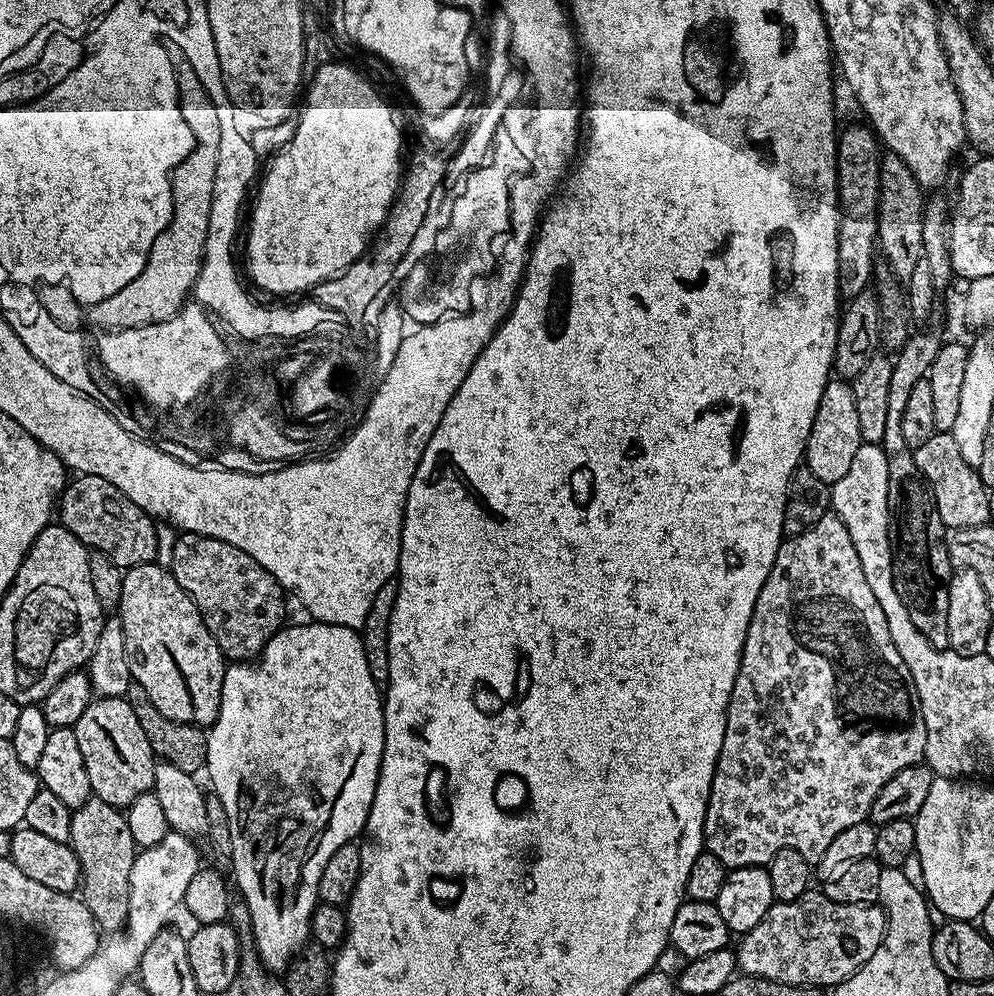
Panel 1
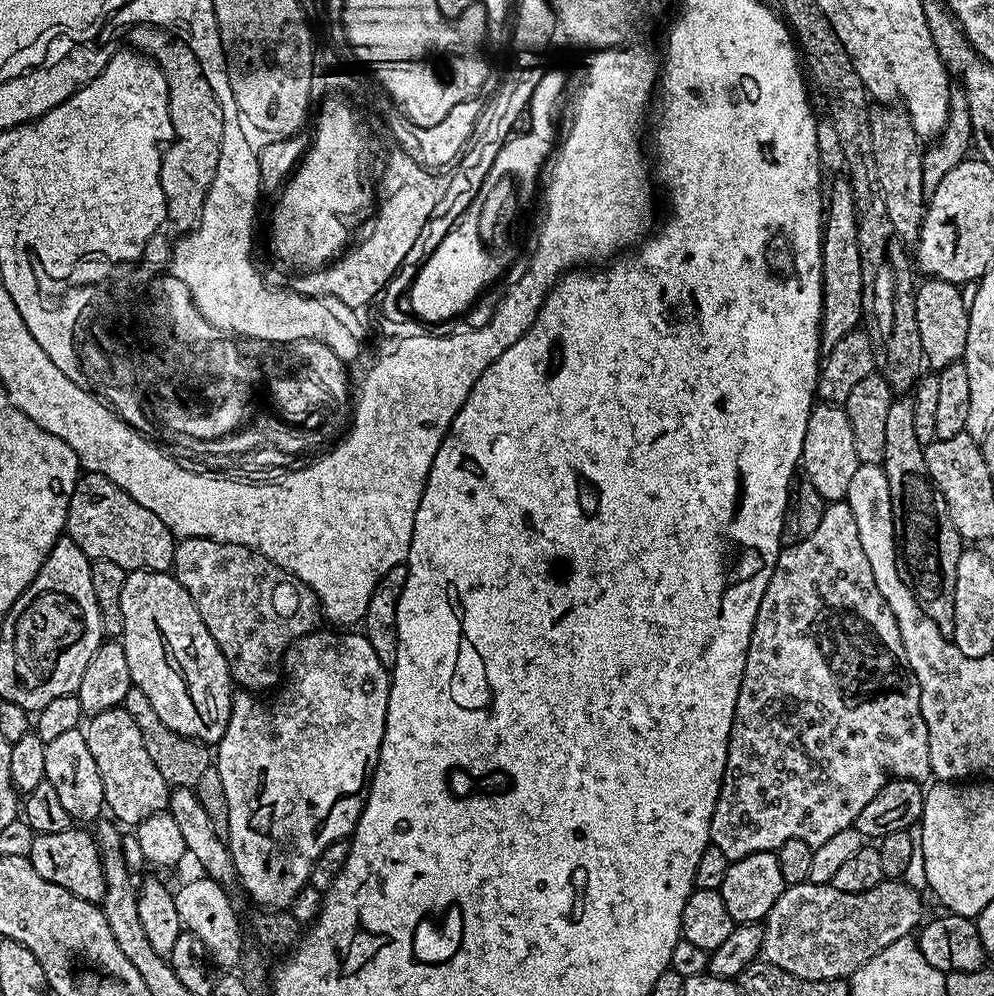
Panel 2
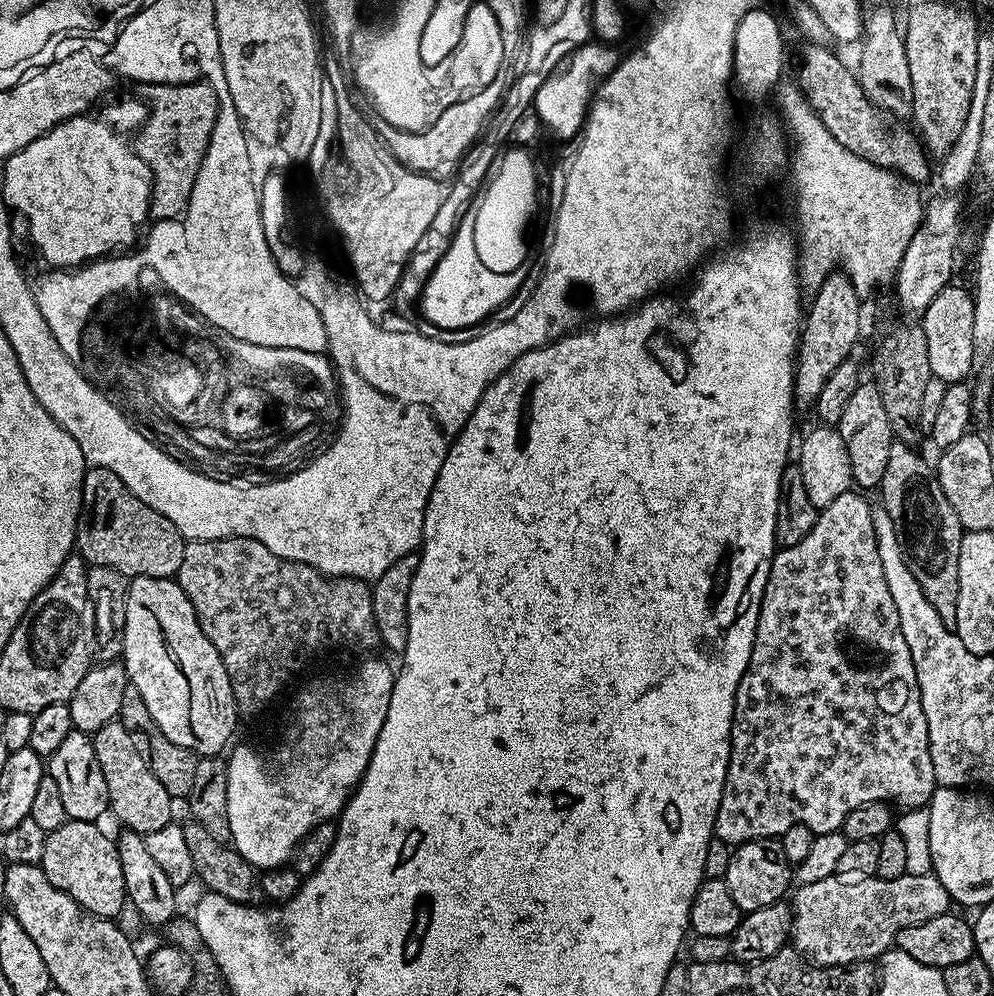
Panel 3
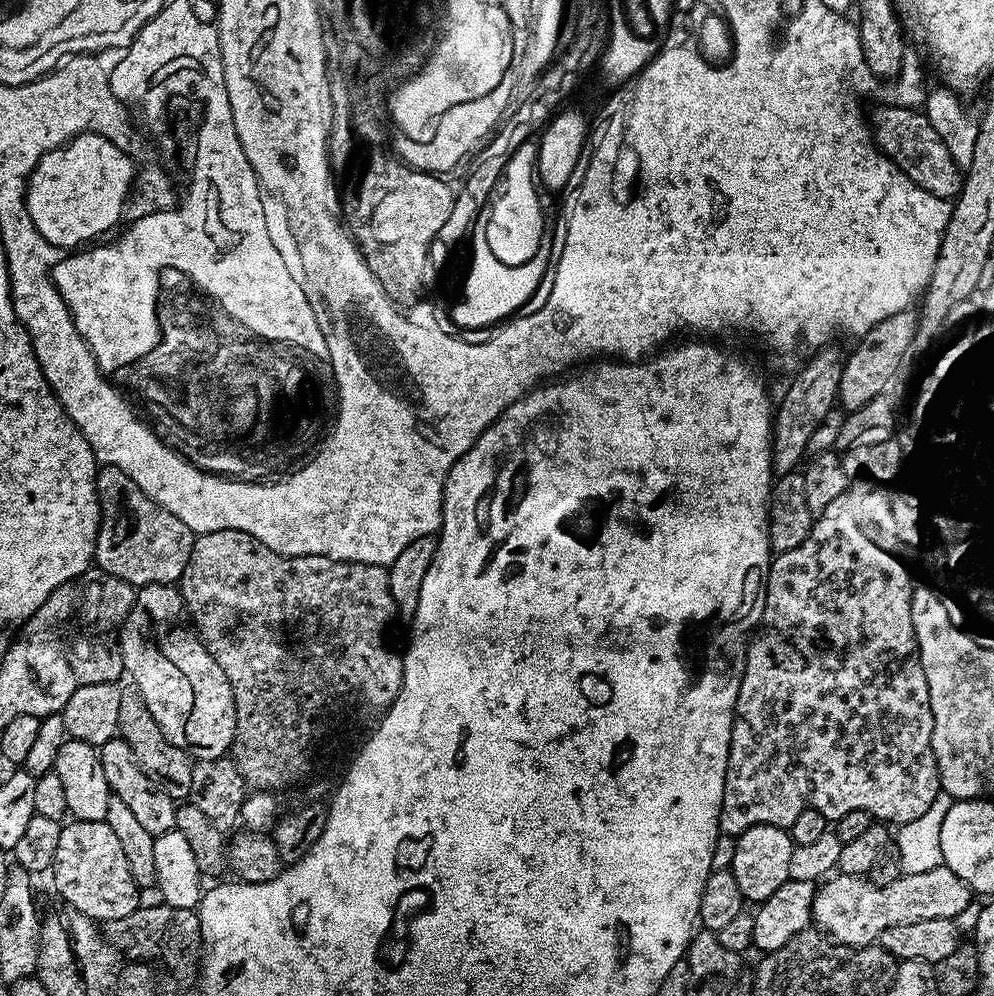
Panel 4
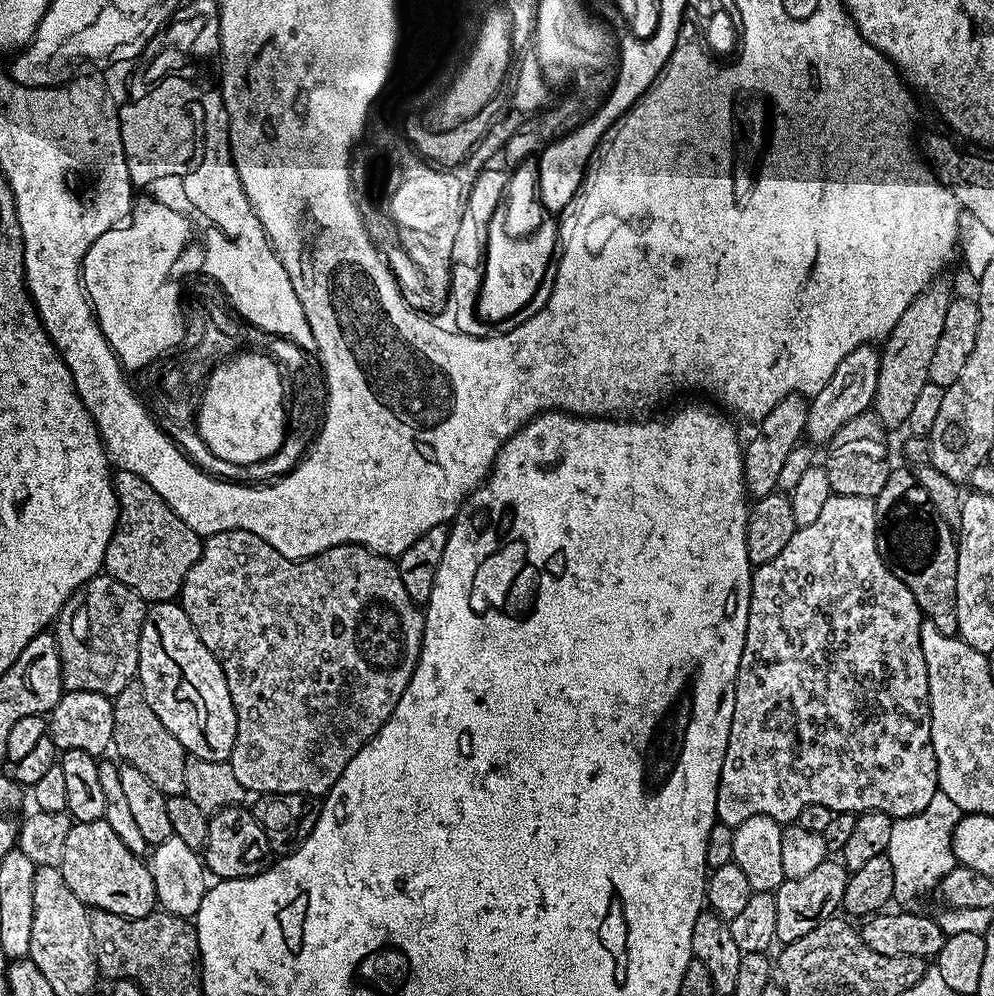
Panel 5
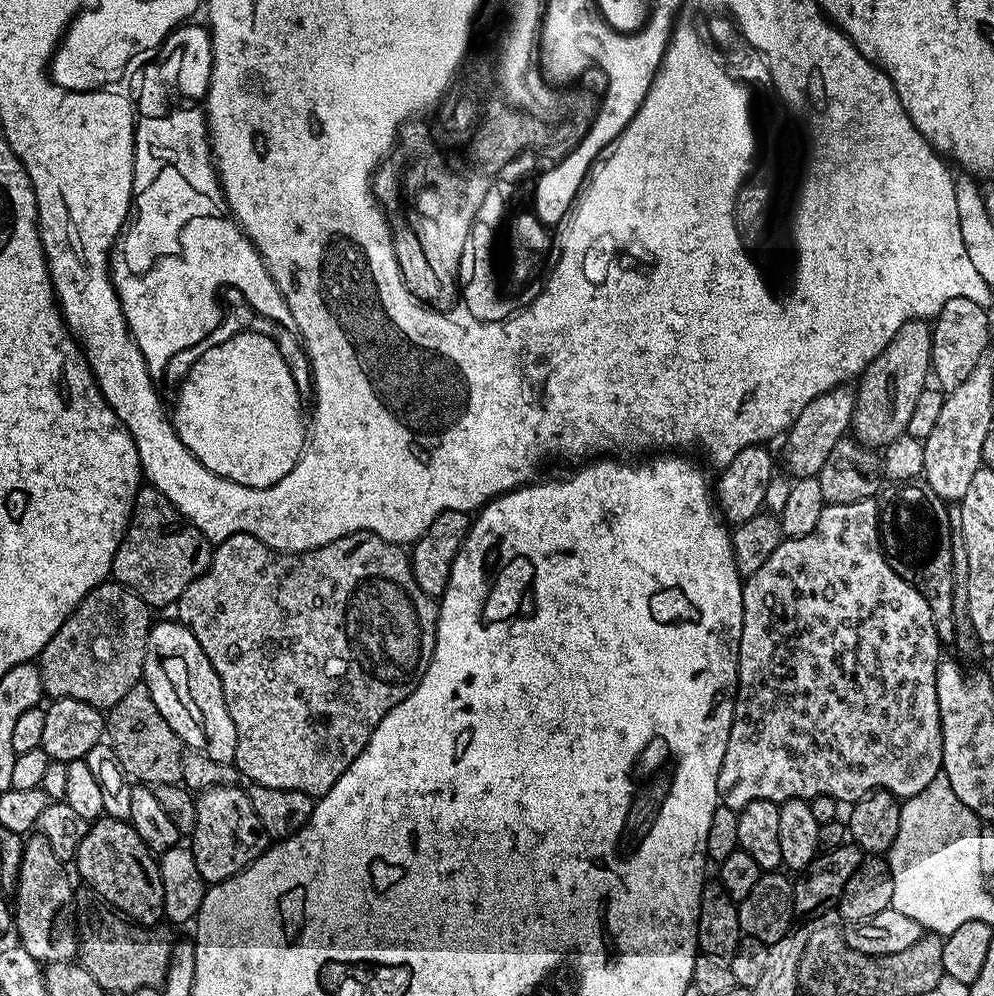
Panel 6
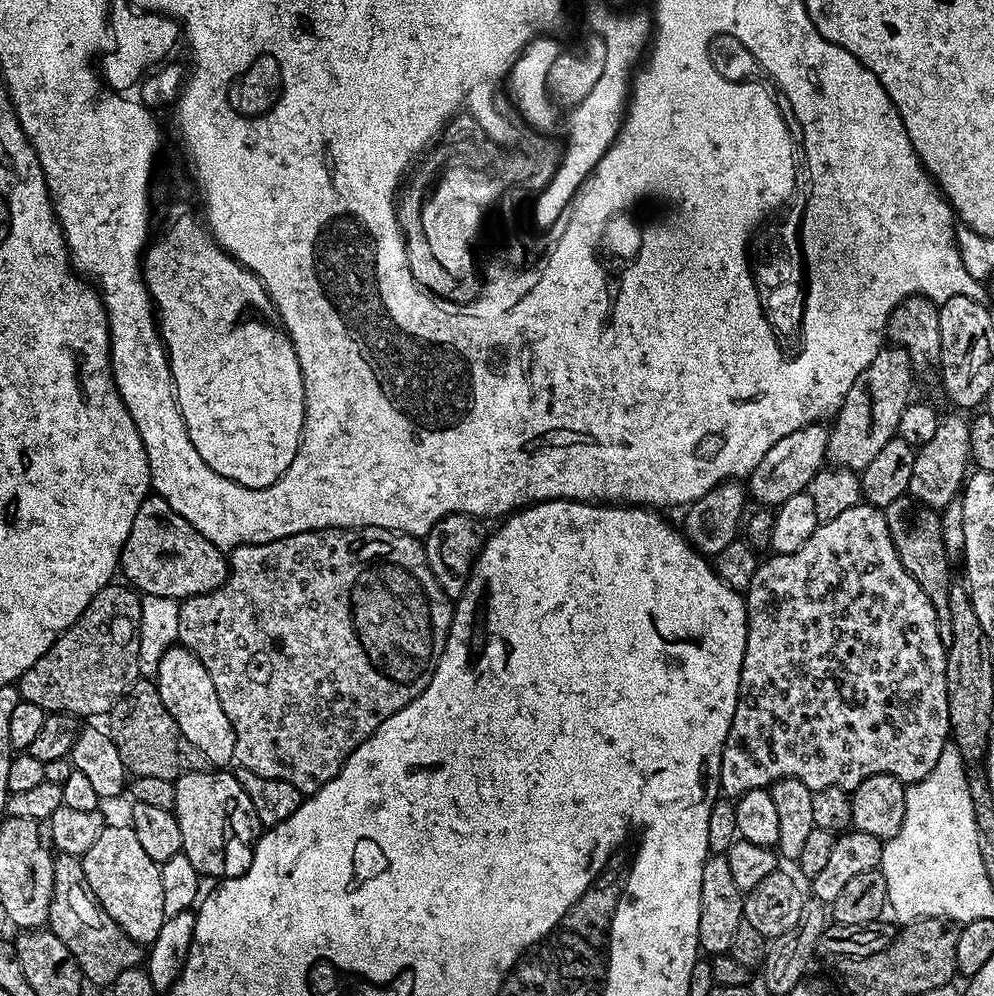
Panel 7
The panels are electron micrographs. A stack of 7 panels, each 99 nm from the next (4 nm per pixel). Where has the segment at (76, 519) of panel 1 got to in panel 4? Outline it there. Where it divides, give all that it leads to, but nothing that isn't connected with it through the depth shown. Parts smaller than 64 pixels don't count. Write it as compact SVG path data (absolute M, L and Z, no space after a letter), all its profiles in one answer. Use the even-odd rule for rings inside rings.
M118 466L97 467L96 499L100 501L100 532L96 535L95 567L114 574L114 578L122 578L122 582L137 590L152 583L175 585L190 560L194 539L190 526L182 518L174 518L170 510L158 506Z

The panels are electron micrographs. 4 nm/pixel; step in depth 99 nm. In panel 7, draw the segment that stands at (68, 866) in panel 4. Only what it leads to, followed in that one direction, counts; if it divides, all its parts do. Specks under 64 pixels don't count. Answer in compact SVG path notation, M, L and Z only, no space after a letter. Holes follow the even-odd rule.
M120 824L106 826L98 834L94 846L86 850L82 857L84 880L88 889L96 897L101 912L109 921L118 926L131 940L141 946L150 946L162 930L165 914L162 910L162 878L160 865L146 854L145 848L138 842L138 834L130 826Z

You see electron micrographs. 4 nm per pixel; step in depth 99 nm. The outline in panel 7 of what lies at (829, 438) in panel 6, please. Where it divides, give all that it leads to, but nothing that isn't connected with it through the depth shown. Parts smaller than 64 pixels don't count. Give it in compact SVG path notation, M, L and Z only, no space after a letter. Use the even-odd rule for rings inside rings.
M823 423L805 424L794 434L788 434L782 438L782 442L774 442L770 450L766 450L766 458L758 462L752 475L747 477L746 487L749 497L756 500L757 505L765 509L775 510L779 508L786 498L805 491L808 483L818 474L821 468L825 467L828 454L828 428Z

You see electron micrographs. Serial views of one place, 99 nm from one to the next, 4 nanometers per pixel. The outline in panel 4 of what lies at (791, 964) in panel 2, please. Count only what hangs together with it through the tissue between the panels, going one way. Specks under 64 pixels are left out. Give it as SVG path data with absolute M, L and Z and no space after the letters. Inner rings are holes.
M943 866L926 870L926 874L909 876L901 874L897 880L889 884L873 884L871 879L862 876L836 874L819 885L812 903L812 918L815 927L835 943L845 944L847 948L866 948L875 945L883 932L890 930L890 926L898 926L906 922L926 922L929 918L956 920L971 906L972 899L974 893L966 886L966 882L962 882L962 878L954 874L954 870Z

